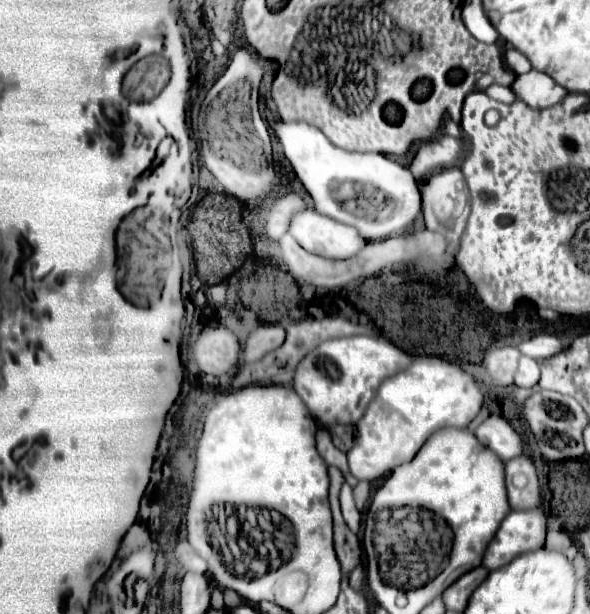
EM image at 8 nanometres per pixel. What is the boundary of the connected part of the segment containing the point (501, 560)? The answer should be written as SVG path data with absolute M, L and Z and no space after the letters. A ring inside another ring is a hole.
M541 508L509 512L501 522L495 538L487 546L483 566L493 572L509 564L517 554L539 550L545 544L545 512Z

